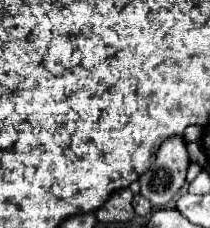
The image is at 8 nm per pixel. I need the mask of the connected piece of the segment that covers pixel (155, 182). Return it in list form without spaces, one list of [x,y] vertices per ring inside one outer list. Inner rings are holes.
[[[180,136],[162,142],[152,166],[138,178],[138,192],[150,200],[152,208],[166,206],[186,180],[190,158]]]

